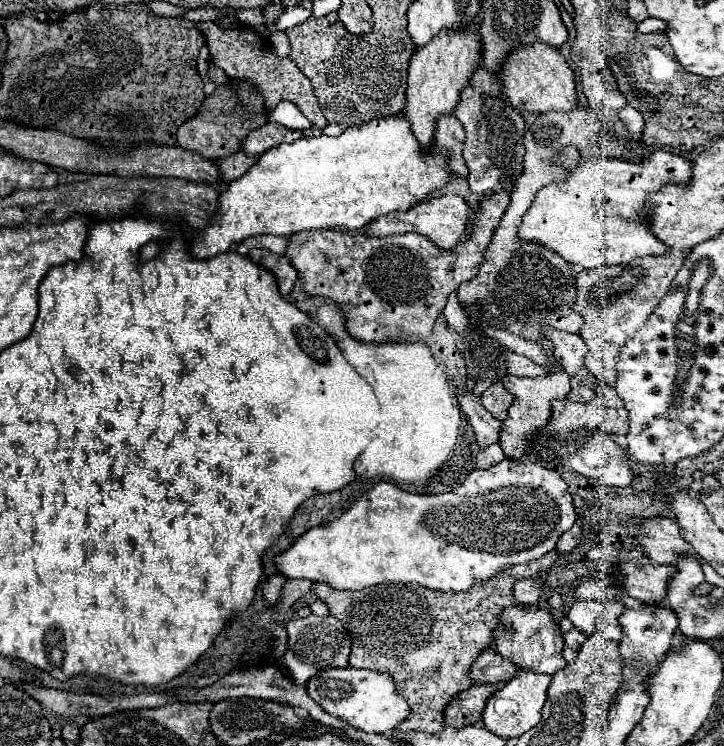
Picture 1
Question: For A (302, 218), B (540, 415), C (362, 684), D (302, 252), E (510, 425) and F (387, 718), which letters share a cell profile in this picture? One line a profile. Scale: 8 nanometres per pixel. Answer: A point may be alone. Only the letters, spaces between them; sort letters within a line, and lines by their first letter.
A
B E
C F
D

